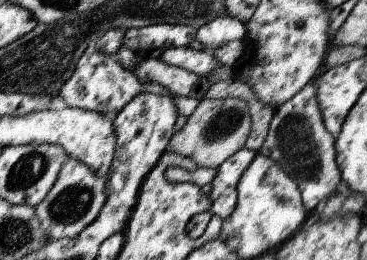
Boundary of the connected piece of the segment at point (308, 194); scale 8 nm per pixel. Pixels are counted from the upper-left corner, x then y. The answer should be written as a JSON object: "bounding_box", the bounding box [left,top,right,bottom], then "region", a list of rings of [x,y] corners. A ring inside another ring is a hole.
{"bounding_box":[257,80,342,212],"region":[[[315,80],[307,83],[290,101],[274,109],[268,135],[257,151],[273,159],[298,184],[303,204],[308,212],[312,211],[324,198],[336,193],[342,178],[336,163],[334,137],[324,125],[319,103],[318,86]]]}

